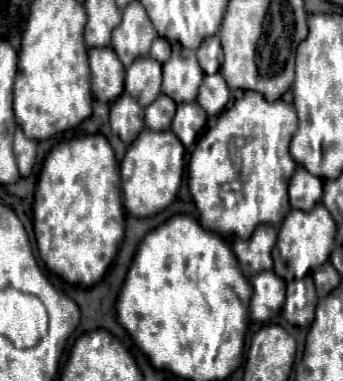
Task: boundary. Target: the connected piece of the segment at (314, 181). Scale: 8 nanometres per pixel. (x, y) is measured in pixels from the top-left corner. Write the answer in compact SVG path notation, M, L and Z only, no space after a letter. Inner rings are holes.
M298 166L292 180L290 180L290 206L310 210L314 204L320 202L322 196L322 178L310 174L306 168Z

